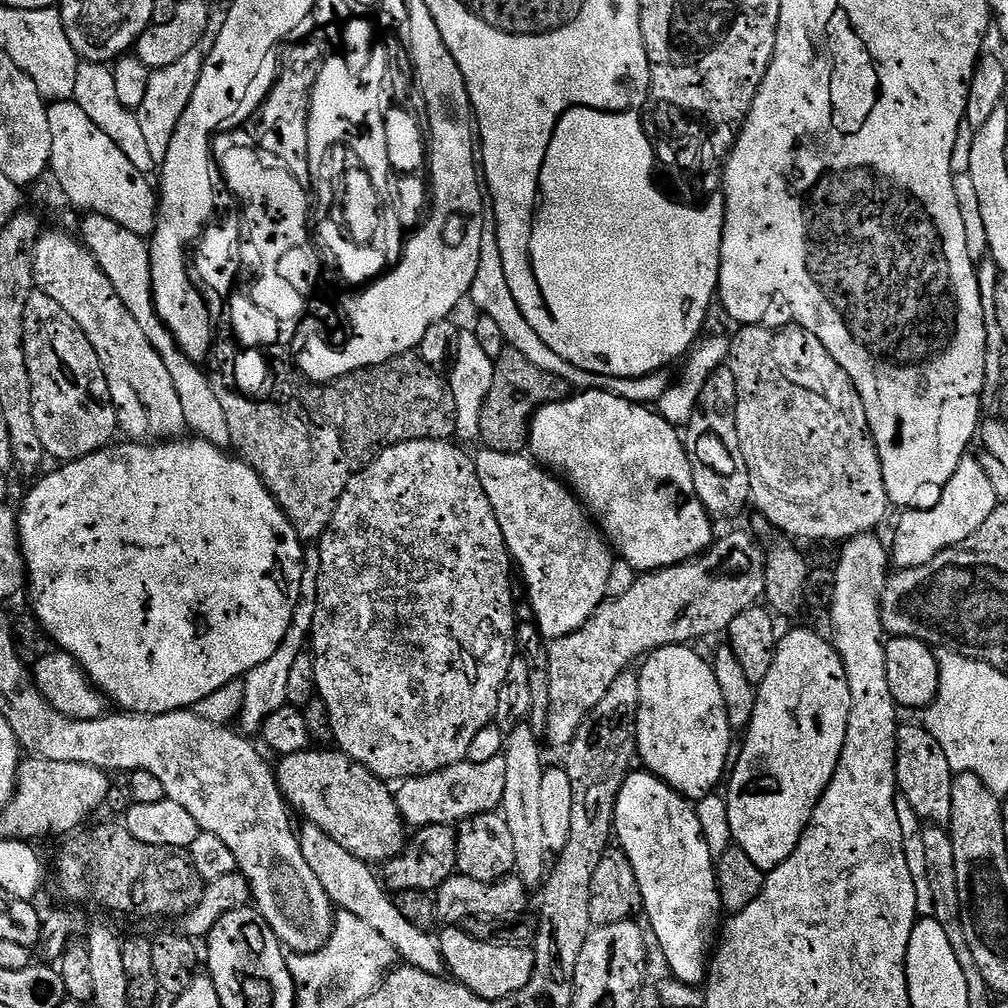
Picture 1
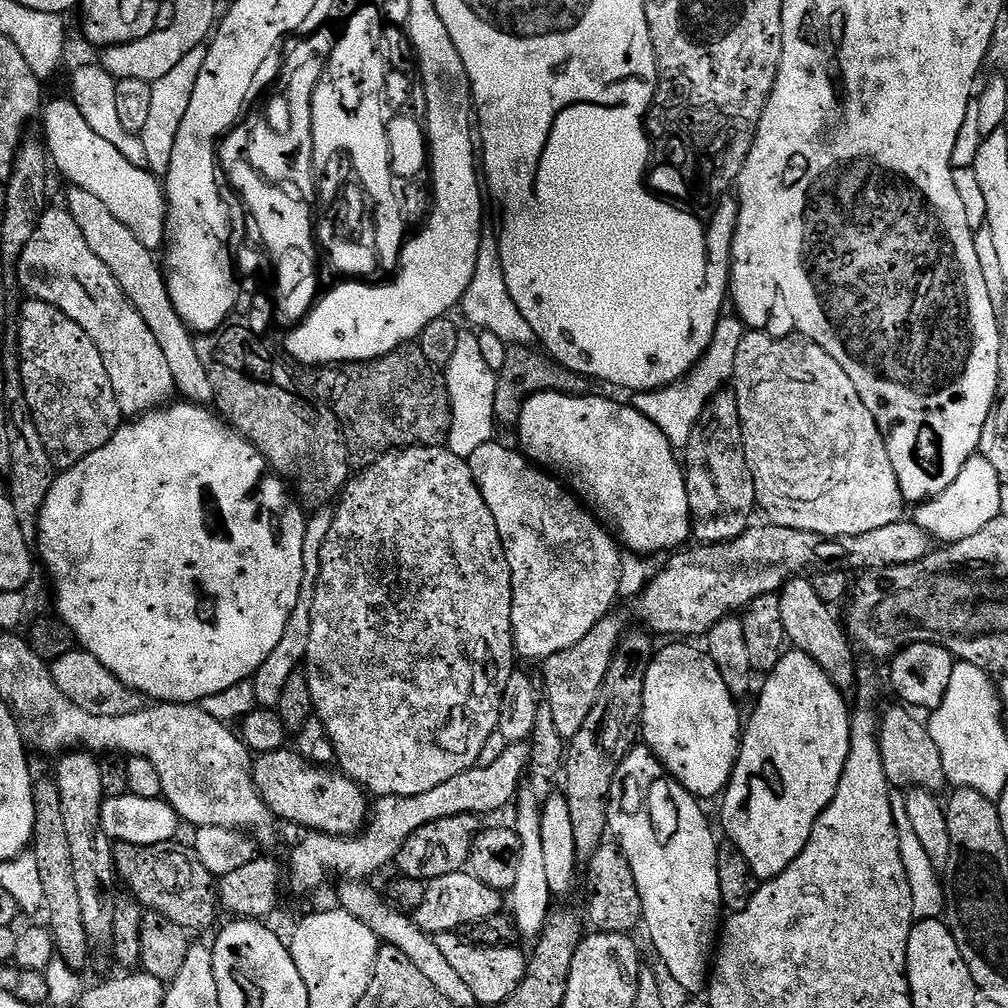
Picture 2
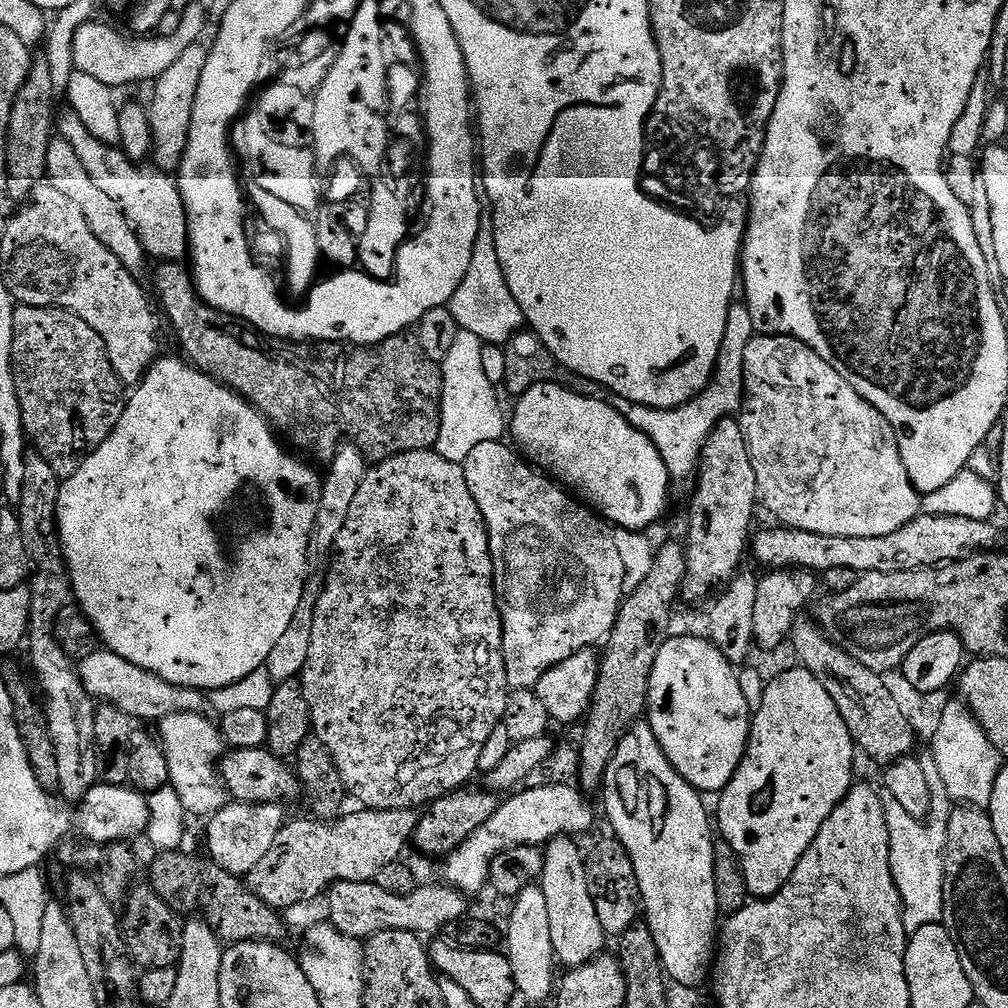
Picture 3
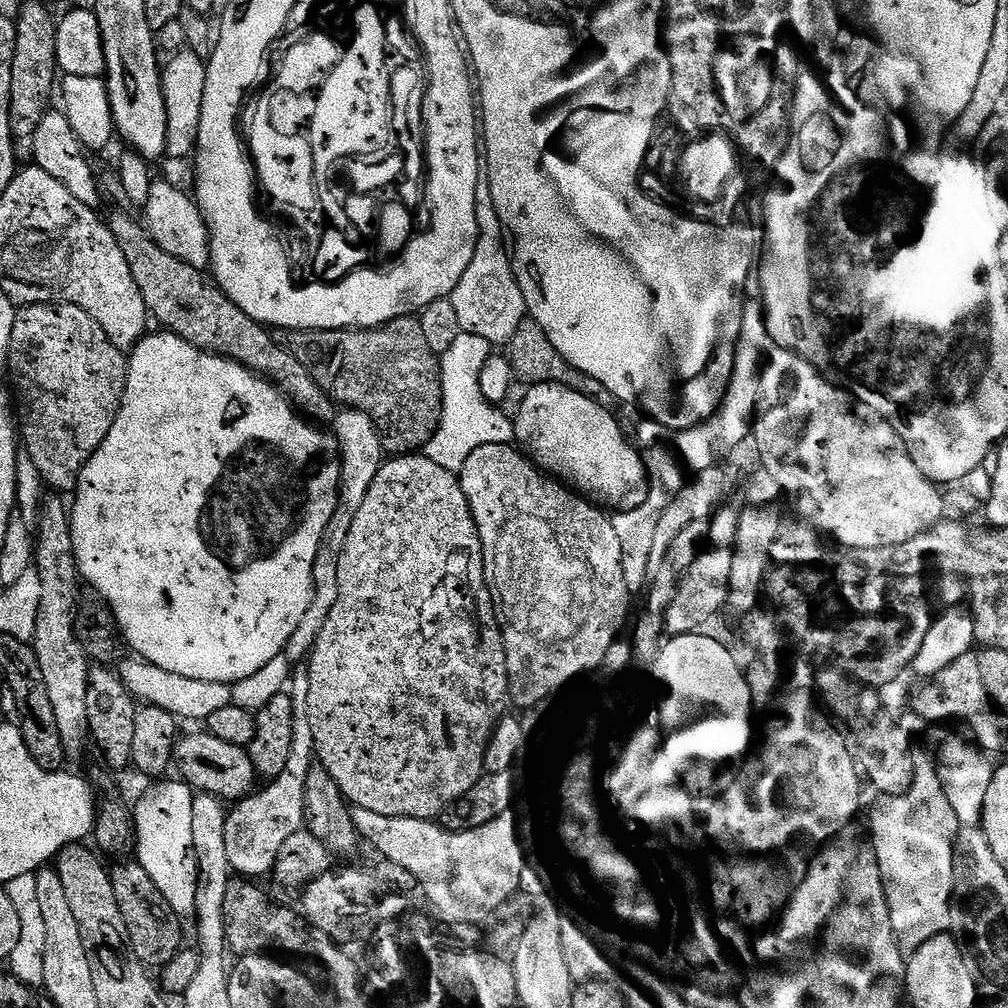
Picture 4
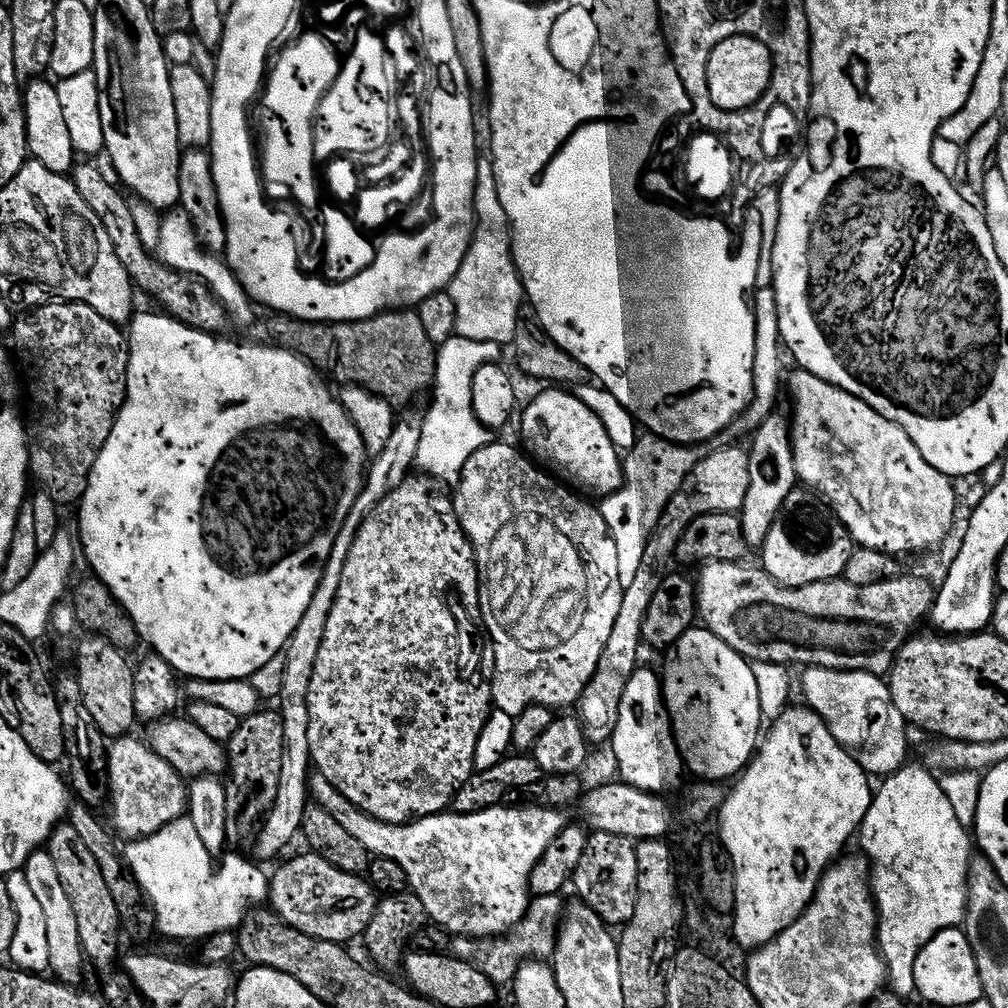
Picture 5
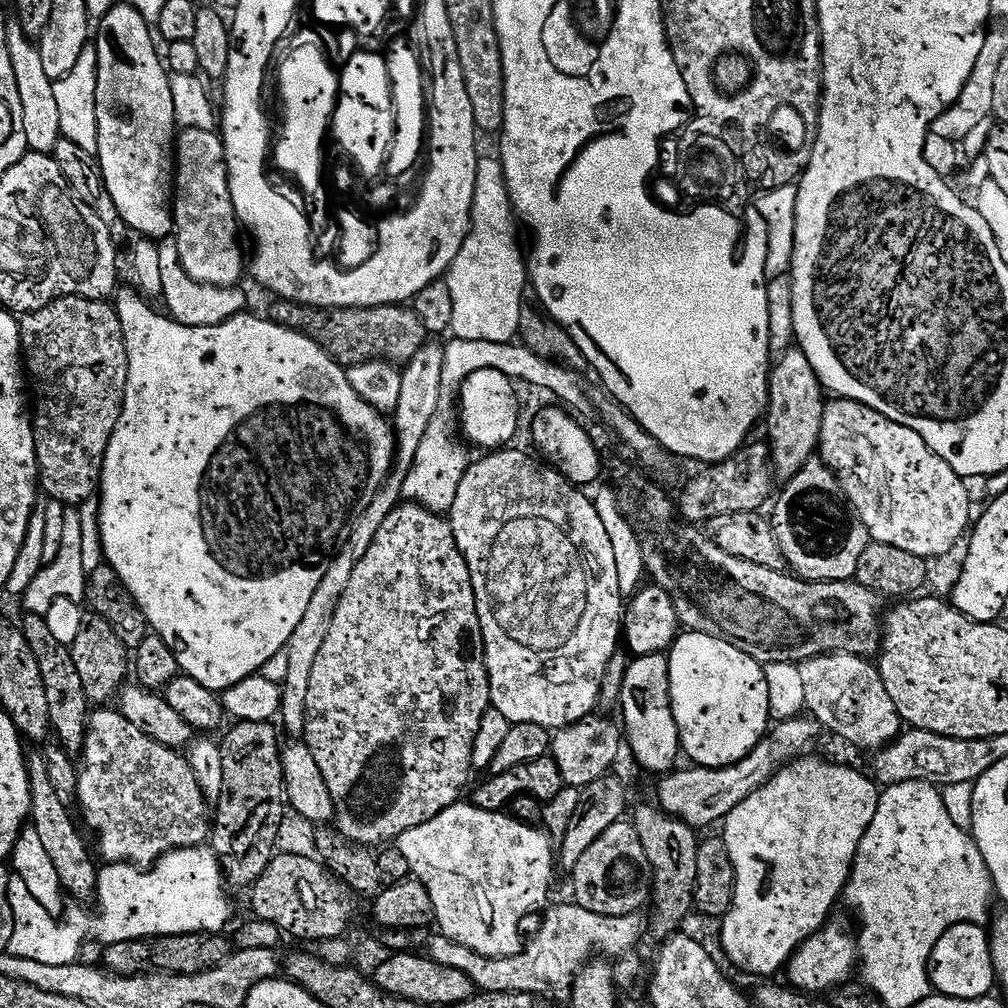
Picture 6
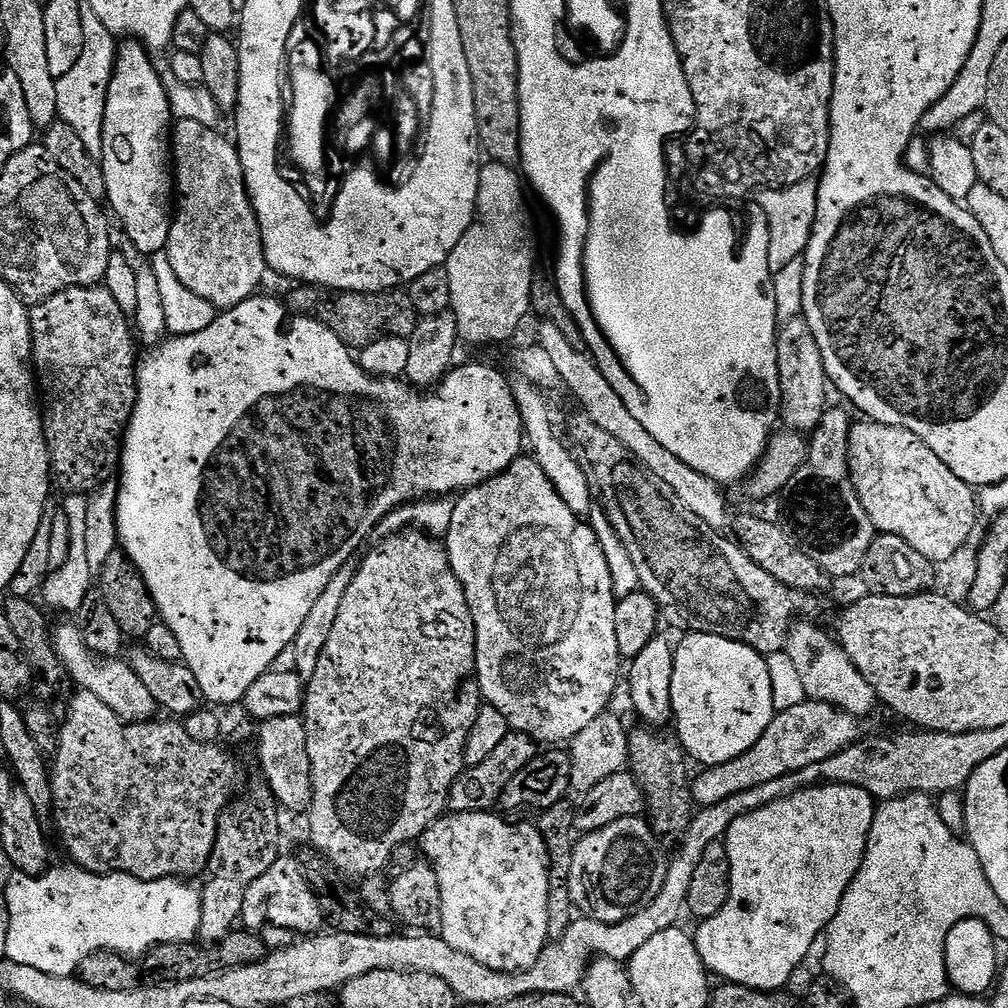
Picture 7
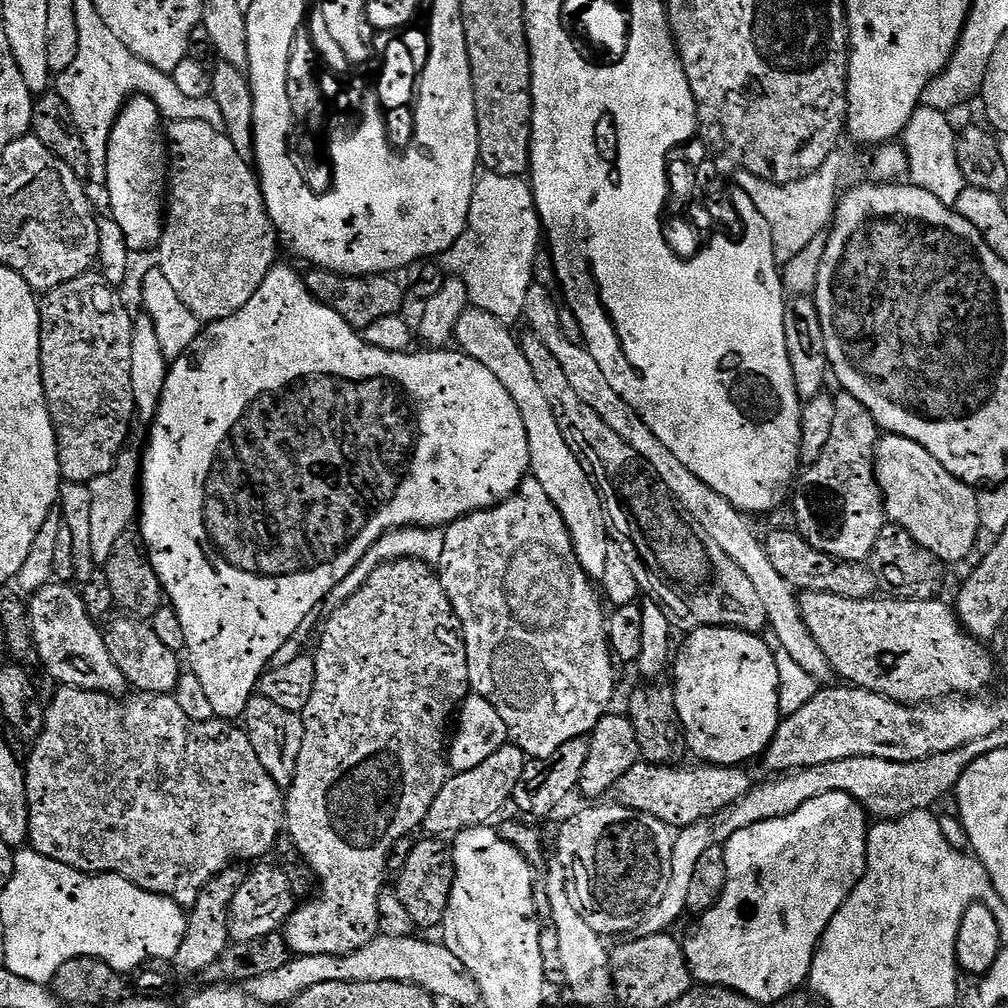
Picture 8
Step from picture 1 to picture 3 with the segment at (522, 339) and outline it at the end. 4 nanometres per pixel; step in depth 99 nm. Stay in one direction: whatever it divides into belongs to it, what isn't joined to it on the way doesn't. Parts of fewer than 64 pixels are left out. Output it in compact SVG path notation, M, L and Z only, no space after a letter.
M477 174L474 178L474 194L478 194L480 203L480 229L478 238L474 242L474 258L470 258L470 270L466 270L466 278L462 278L462 286L458 286L458 290L452 295L450 307L461 332L478 334L478 338L485 344L503 346L525 327L526 321L518 302L514 302L514 294L510 294L510 286L506 286L506 274L502 274L502 262L498 262L498 246L494 246L494 214L490 194L486 194L483 175Z

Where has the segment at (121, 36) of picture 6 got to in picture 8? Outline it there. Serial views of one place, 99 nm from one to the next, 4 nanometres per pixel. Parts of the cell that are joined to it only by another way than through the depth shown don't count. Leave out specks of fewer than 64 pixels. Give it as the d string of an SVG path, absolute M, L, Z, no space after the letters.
M135 95L123 108L120 117L114 122L112 132L108 136L108 204L112 207L111 219L122 226L122 234L126 234L126 246L129 253L148 252L159 249L160 239L164 233L166 219L166 201L168 198L168 146L166 128L158 106L148 96Z

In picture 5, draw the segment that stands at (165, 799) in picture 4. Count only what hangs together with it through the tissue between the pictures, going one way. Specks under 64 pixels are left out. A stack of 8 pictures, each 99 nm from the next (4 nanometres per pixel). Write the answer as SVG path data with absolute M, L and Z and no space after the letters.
M181 818L170 822L158 834L147 836L145 840L134 840L127 845L126 863L143 890L147 903L154 917L155 927L164 936L172 940L198 940L204 942L209 936L219 932L239 929L241 921L248 915L253 906L260 906L270 896L270 876L263 872L259 863L251 859L243 860L240 856L232 856L228 860L228 872L220 868L216 872L217 861L206 850L194 823L189 818Z

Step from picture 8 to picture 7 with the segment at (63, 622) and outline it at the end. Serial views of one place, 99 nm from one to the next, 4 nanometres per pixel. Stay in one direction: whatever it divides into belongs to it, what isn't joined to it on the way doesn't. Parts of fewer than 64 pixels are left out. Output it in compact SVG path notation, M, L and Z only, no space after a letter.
M75 623L55 625L52 634L52 644L56 648L62 666L66 666L69 678L83 691L94 694L118 714L125 724L147 724L157 715L158 705L146 690L146 685L138 679L138 674L128 665L127 659L97 656L84 644L81 631Z

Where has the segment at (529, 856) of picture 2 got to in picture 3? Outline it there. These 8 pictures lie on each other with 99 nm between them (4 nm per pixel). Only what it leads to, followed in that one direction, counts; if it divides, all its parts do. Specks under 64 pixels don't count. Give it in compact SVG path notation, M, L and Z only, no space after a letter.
M534 883L519 892L511 904L508 932L506 928L506 955L514 970L516 991L528 1000L544 1000L548 995L549 999L554 992L552 975L558 969L558 961L550 938L550 913L546 906L546 894L542 894L539 883Z

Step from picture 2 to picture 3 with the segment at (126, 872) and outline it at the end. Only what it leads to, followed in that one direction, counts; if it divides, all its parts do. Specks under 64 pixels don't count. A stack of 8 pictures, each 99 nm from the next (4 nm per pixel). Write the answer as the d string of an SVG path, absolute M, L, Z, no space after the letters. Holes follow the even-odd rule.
M164 850L157 856L160 857L152 864L150 887L176 912L199 913L228 946L247 940L283 941L284 920L280 917L283 915L277 909L266 906L266 902L252 893L241 877L196 856L187 856L184 850ZM199 908L200 912L196 912Z

